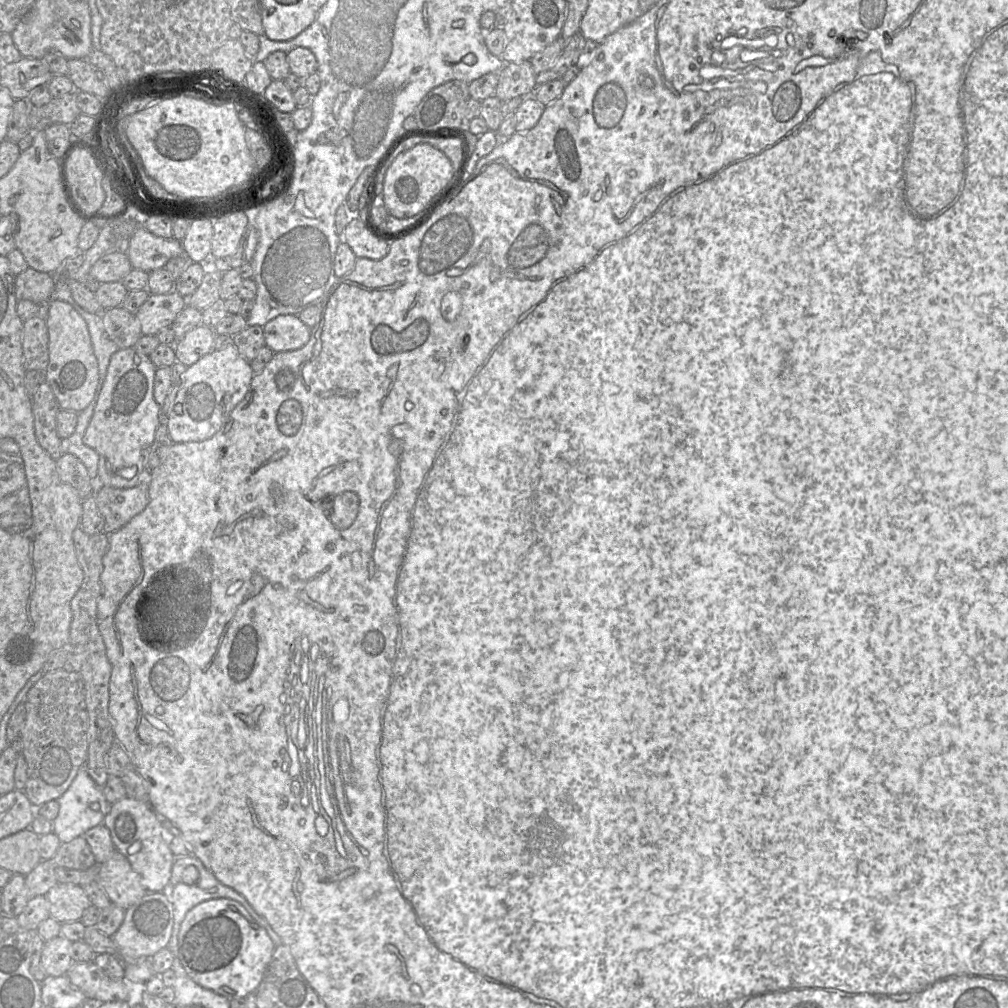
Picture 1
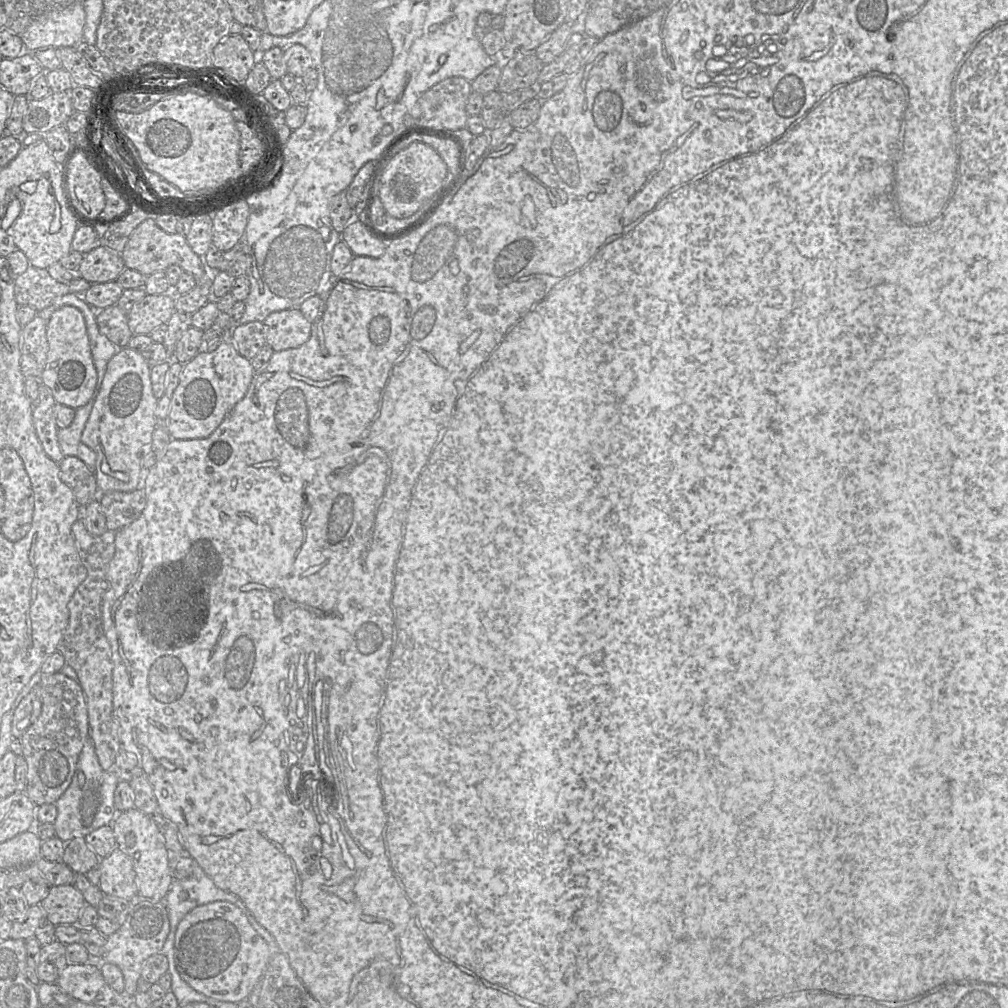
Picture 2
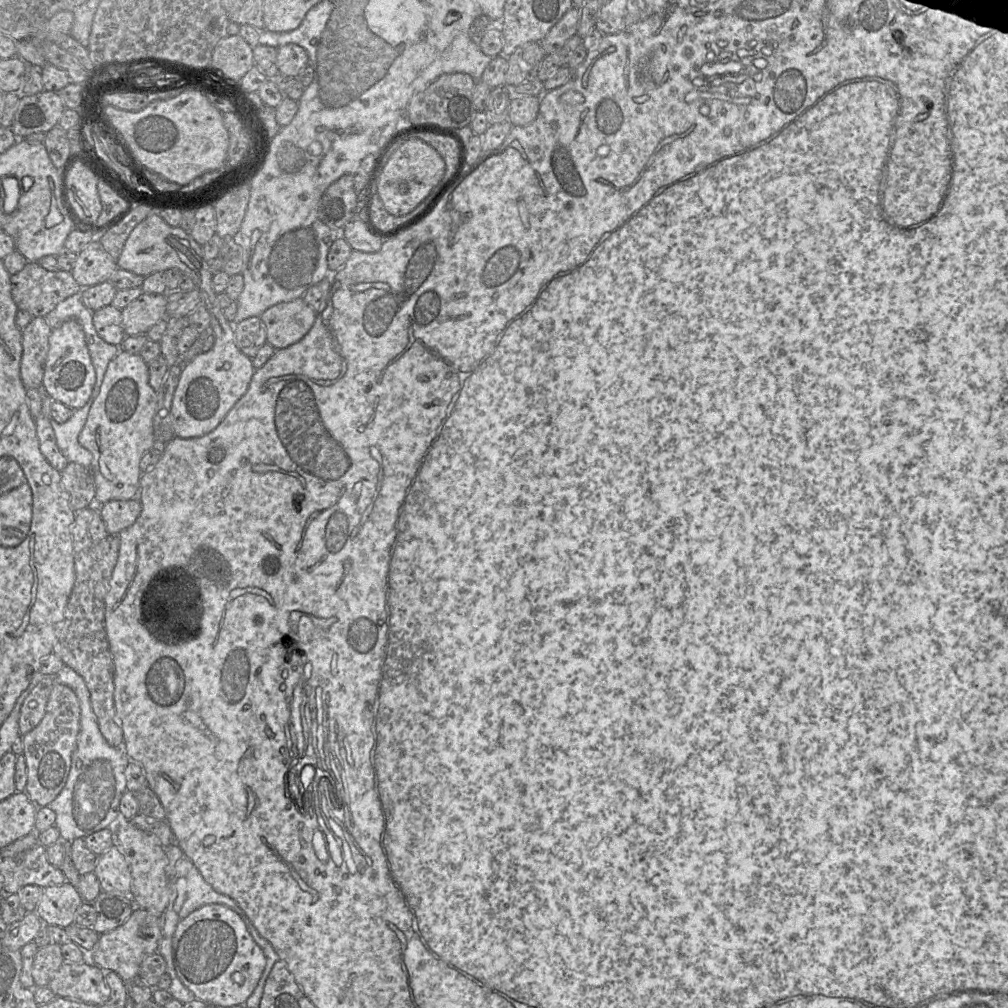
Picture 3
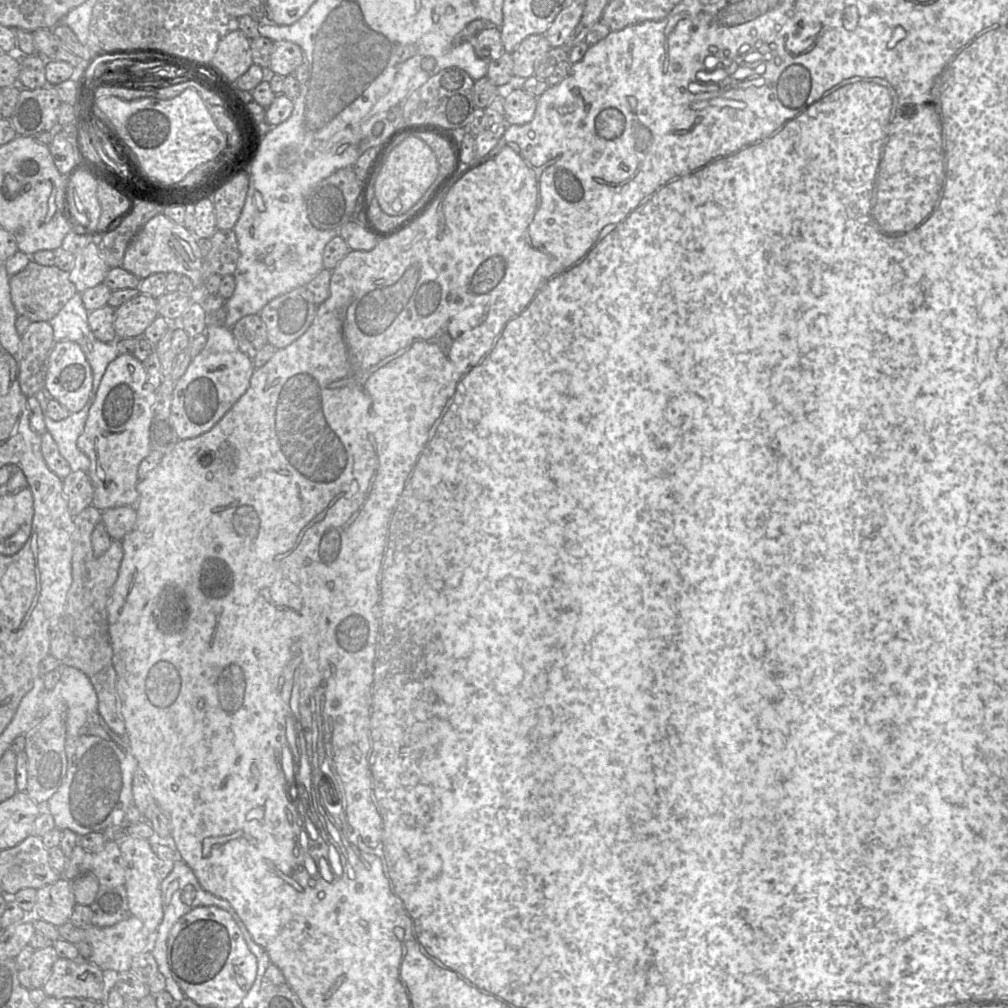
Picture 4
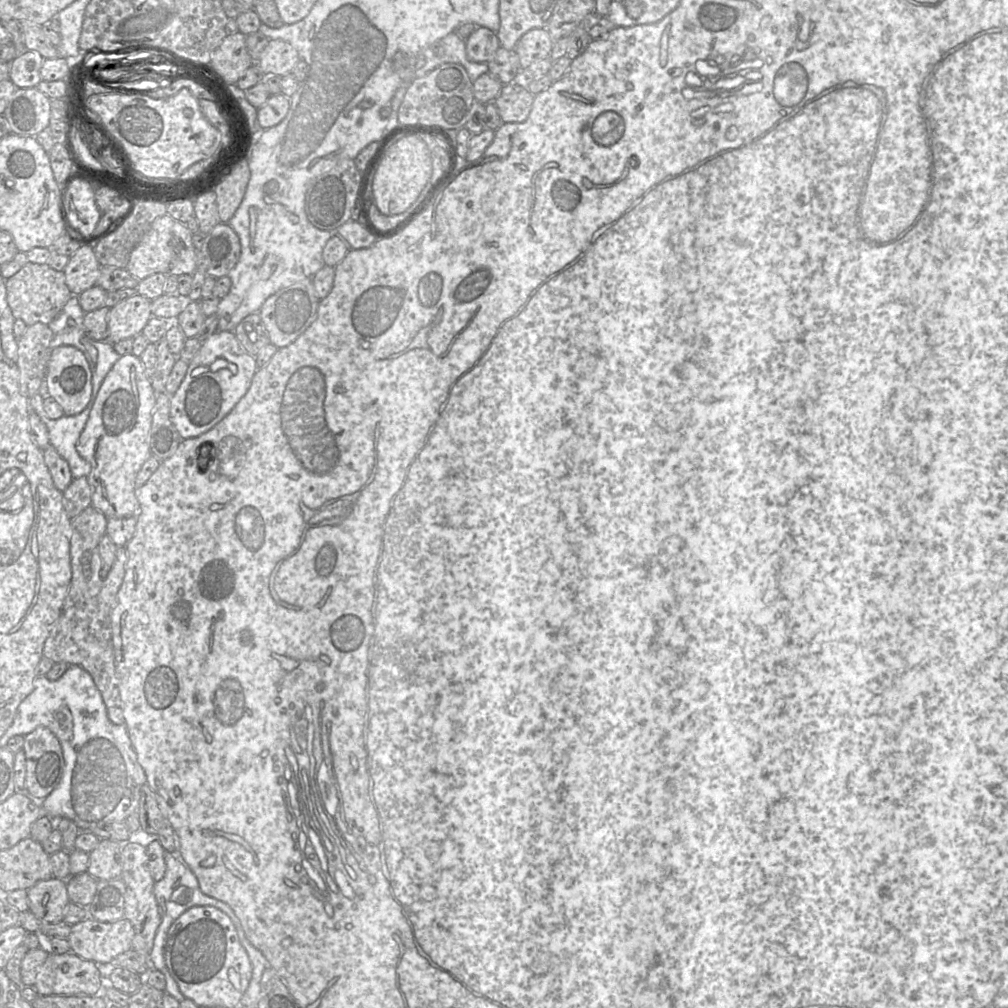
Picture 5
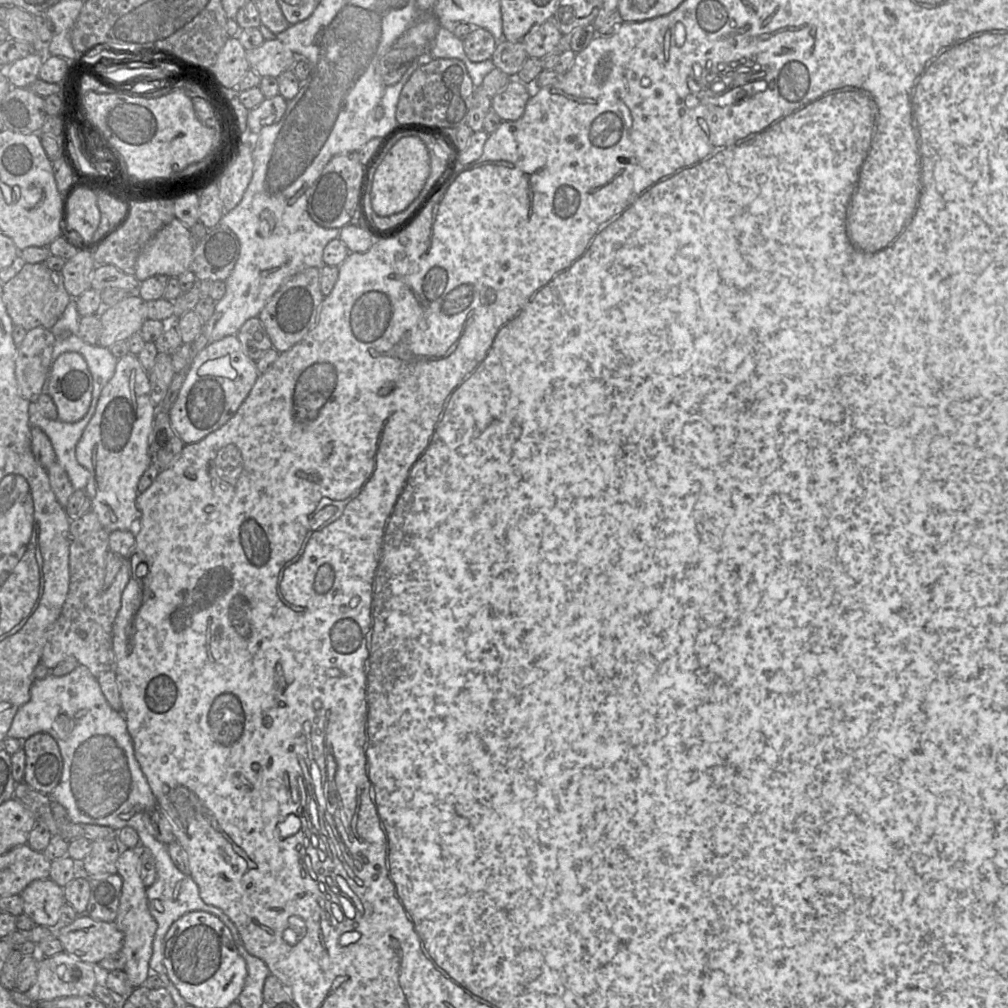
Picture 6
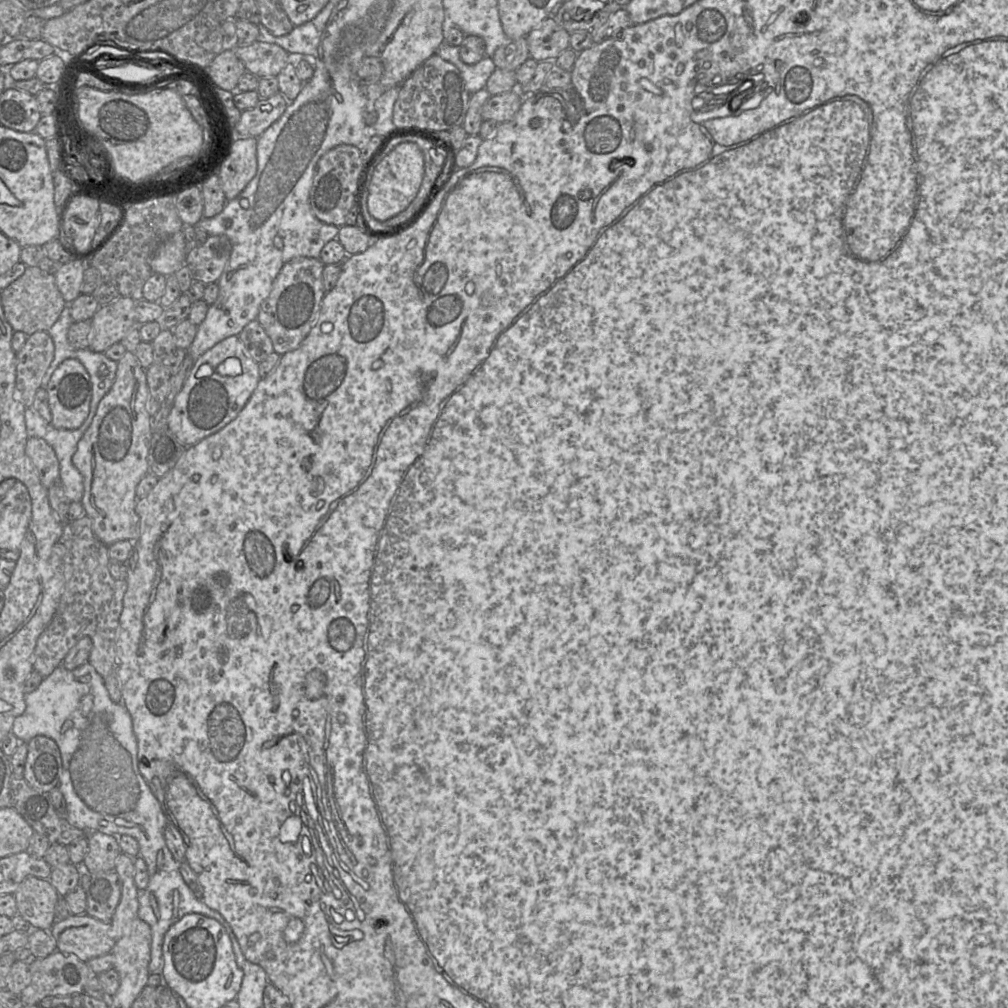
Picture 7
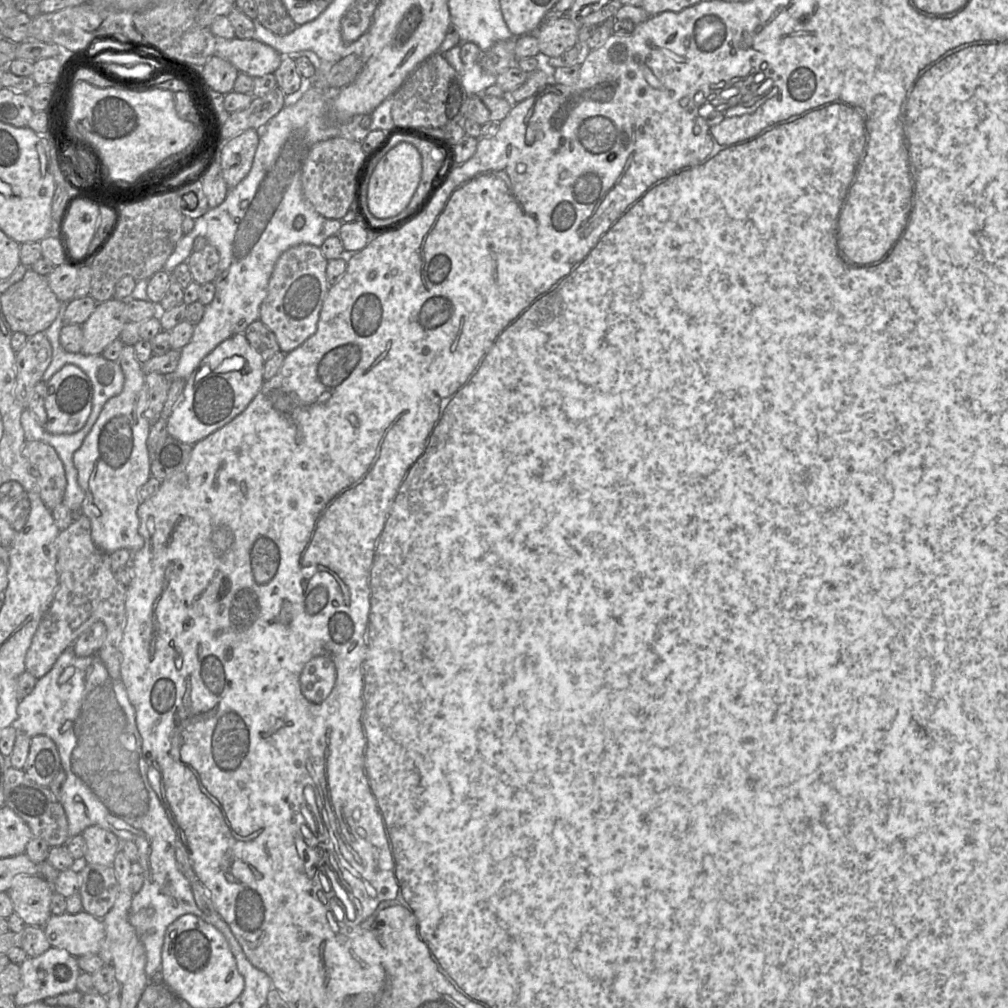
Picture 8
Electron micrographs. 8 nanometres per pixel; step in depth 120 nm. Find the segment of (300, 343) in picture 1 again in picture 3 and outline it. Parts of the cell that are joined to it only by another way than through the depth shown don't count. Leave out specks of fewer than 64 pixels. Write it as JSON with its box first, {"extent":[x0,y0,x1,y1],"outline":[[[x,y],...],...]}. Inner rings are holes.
{"extent":[261,299,317,350],"outline":[[[302,299],[282,302],[268,308],[261,316],[266,340],[275,350],[300,341],[311,330],[317,313]]]}

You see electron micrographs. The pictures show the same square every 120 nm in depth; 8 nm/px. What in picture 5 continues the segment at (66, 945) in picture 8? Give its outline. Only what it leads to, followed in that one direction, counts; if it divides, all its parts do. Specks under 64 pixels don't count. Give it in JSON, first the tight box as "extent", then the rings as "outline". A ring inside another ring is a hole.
{"extent":[67,918,134,964],"outline":[[[92,918],[72,925],[67,940],[71,952],[96,964],[111,964],[115,957],[132,948],[134,928],[122,918],[115,922],[99,922]]]}

